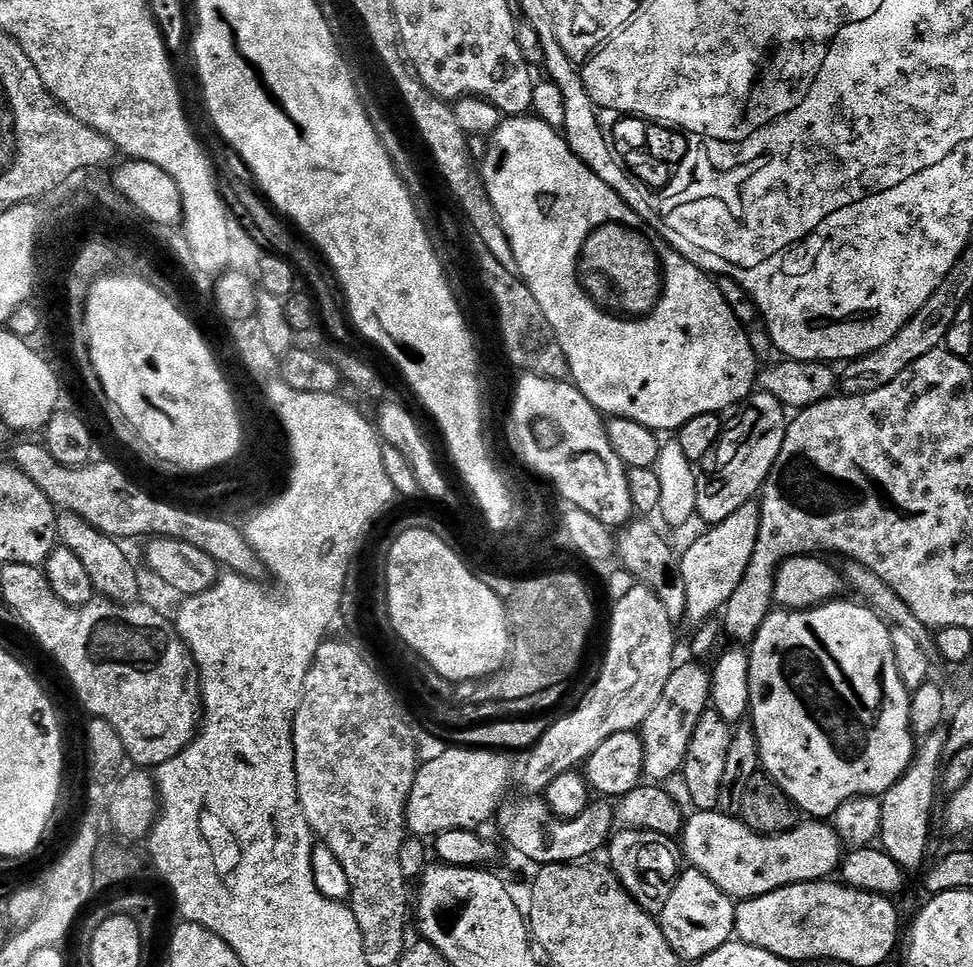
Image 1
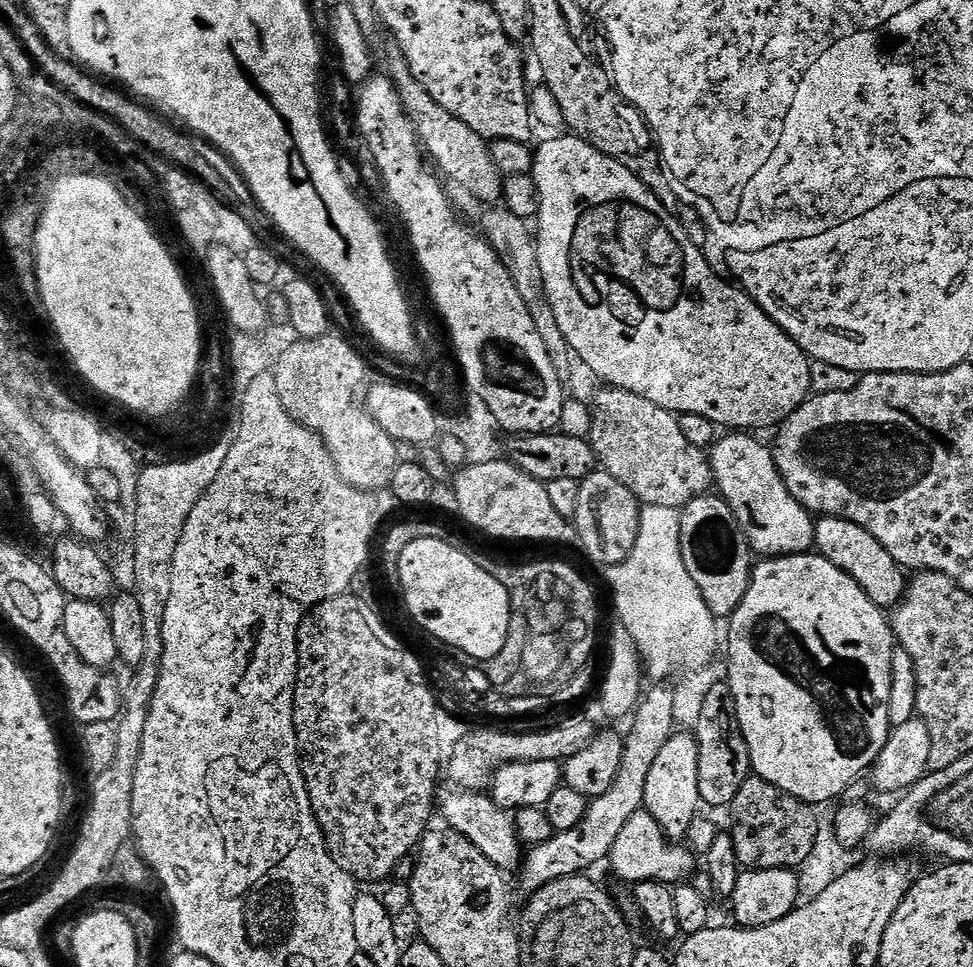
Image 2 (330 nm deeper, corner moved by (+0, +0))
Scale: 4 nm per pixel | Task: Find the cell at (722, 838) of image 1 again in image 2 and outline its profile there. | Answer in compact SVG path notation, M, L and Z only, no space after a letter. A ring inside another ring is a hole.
M645 810L636 812L634 818L630 818L630 822L626 822L626 826L622 826L622 834L618 834L618 842L614 842L610 857L610 865L612 864L613 870L622 879L629 880L629 885L632 886L641 884L643 880L659 880L661 884L669 886L679 885L691 877L688 875L695 870L696 861L698 860L692 848L680 842L671 844L669 838L664 835L660 824Z

